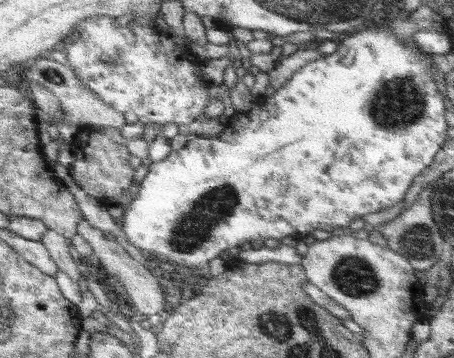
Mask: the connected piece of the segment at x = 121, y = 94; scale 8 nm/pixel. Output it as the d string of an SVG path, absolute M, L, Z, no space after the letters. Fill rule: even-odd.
M110 16L90 19L76 29L60 49L69 58L68 66L110 106L122 114L133 112L144 124L160 126L168 122L190 124L204 116L212 102L208 88L216 81L202 76L200 66L206 60L190 50L190 45L178 47L167 32L154 26L120 26Z

